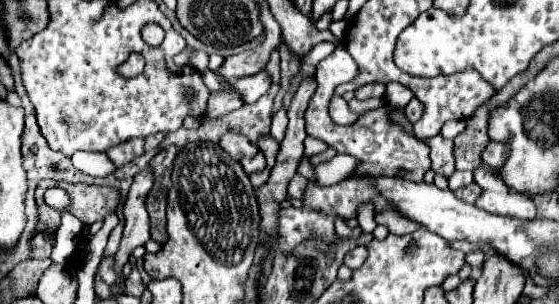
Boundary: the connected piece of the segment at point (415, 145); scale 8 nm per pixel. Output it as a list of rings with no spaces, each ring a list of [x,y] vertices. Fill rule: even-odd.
[[[338,45],[330,57],[326,57],[324,61],[318,63],[318,71],[316,71],[318,89],[306,109],[306,131],[316,139],[326,141],[338,153],[350,153],[350,155],[358,157],[362,161],[360,167],[356,169],[358,173],[368,173],[368,175],[376,177],[376,175],[398,175],[398,169],[406,169],[408,177],[412,181],[422,181],[426,169],[430,167],[428,145],[422,143],[420,139],[412,137],[396,121],[392,121],[394,107],[384,105],[384,107],[366,111],[352,125],[336,125],[328,117],[328,101],[334,95],[334,87],[338,83],[352,81],[356,77],[356,73],[358,73],[358,67],[356,67],[354,59],[350,57],[350,53],[344,49],[344,45]],[[328,65],[330,65],[330,69],[324,69]],[[320,69],[324,69],[324,71],[320,71]],[[398,127],[400,127],[400,131],[398,131]]]

